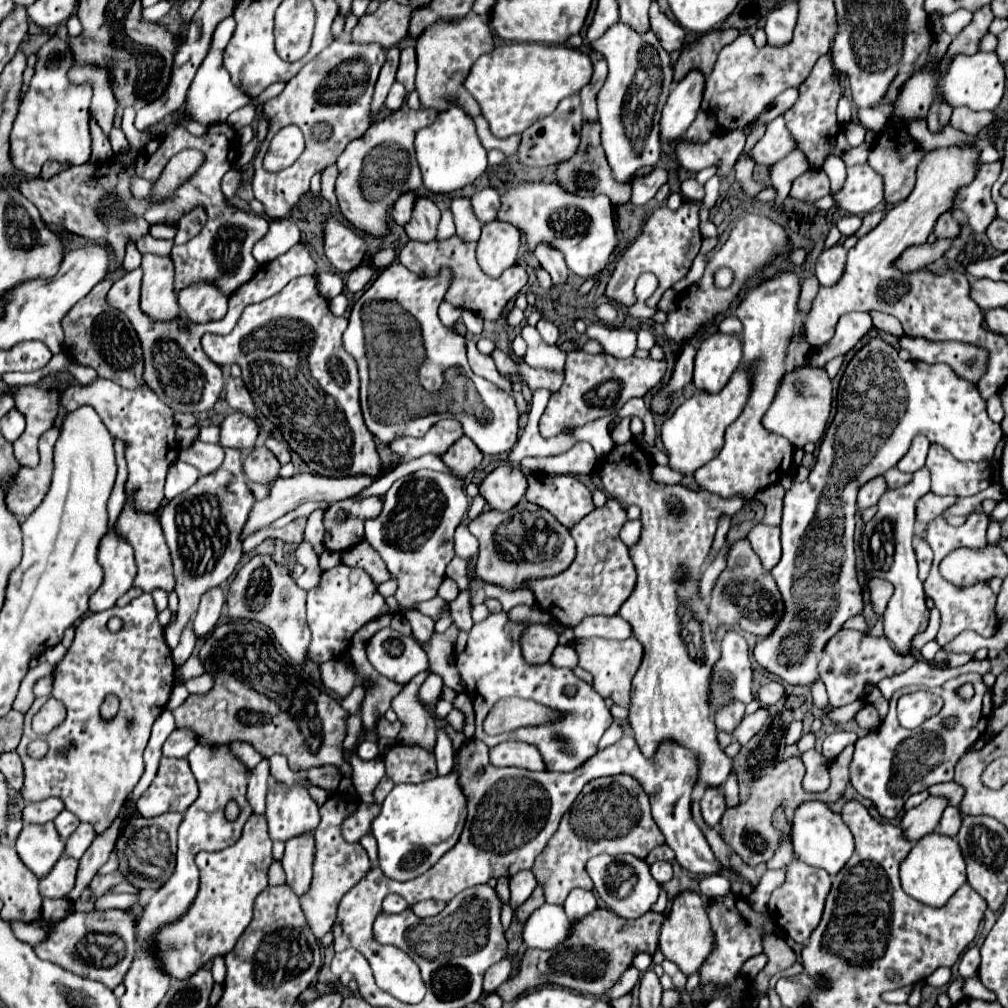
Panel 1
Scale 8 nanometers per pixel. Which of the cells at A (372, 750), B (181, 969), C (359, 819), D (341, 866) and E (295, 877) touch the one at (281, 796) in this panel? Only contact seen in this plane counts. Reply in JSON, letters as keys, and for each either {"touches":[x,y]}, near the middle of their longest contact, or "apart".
{"A":"apart","B":{"touches":[267,828]},"C":"apart","D":{"touches":[320,820]},"E":{"touches":[300,835]}}

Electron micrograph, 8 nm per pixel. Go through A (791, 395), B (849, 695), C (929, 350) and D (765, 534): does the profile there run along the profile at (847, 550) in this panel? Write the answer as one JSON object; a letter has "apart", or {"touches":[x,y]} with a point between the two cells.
{"A":{"touches":[824,432]},"B":{"touches":[822,651]},"C":{"touches":[948,365]},"D":{"touches":[781,548]}}

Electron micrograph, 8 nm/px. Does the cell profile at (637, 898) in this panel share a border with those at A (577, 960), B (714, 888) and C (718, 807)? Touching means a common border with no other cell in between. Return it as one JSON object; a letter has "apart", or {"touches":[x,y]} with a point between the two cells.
{"A":{"touches":[624,918]},"B":"apart","C":"apart"}

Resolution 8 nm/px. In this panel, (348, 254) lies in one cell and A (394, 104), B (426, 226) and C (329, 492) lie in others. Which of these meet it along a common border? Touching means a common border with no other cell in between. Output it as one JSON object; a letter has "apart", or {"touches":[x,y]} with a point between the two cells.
{"A":"apart","B":"apart","C":"apart"}

